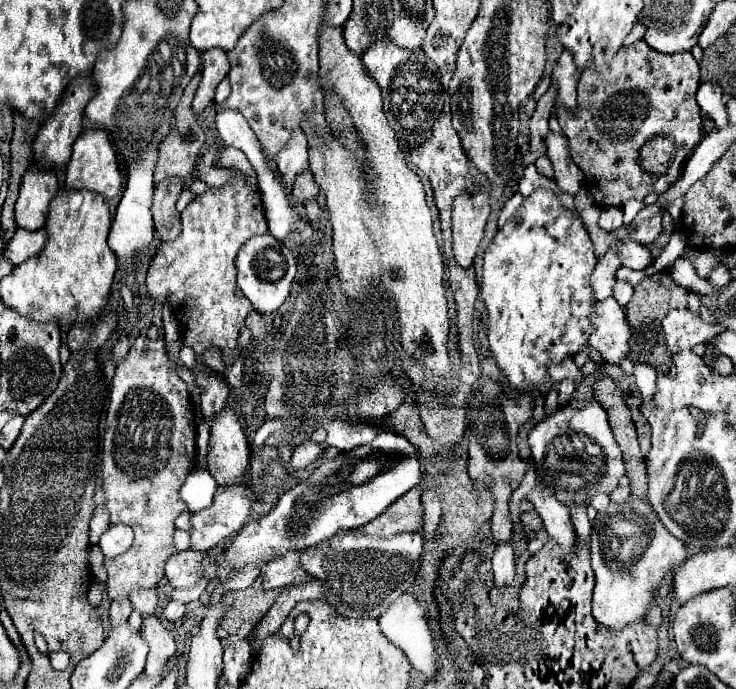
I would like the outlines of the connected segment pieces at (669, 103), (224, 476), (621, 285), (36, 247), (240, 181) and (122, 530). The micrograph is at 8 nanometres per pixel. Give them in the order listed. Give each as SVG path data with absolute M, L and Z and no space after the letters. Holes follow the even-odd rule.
M637 41L629 47L621 47L609 69L605 69L605 71L585 69L581 73L577 113L561 113L561 117L557 117L557 119L559 119L559 125L565 133L565 137L569 139L571 159L577 167L581 167L581 171L585 175L585 189L597 201L597 205L621 207L625 201L629 201L633 197L643 199L645 195L653 193L657 181L659 181L659 193L667 191L677 181L685 159L701 141L703 125L701 125L701 109L695 99L697 87L699 87L699 65L689 51L677 53L677 55L665 55L665 53L653 51L645 41ZM655 135L667 135L667 137L675 139L675 147L677 147L673 163L669 165L667 173L663 173L659 177L655 177L651 173L647 175L637 163L641 145L649 137L655 137Z
M219 413L211 421L211 439L207 453L207 469L219 487L241 485L251 461L247 437L235 413Z
M617 281L613 297L617 299L617 303L619 303L621 307L625 307L625 305L631 301L631 297L633 297L633 287L631 287L627 281Z
M17 229L13 235L13 241L3 251L3 257L7 257L13 265L21 265L23 261L39 255L45 247L47 241L47 231L39 229L35 233L25 233L25 229Z
M233 171L225 187L211 187L203 195L197 195L181 213L181 221L181 235L173 243L163 243L151 261L147 291L155 301L173 309L181 325L181 345L189 345L203 371L213 373L213 369L205 365L205 351L215 347L221 351L221 357L229 361L229 355L235 355L239 349L237 341L245 327L245 317L253 311L253 305L249 305L249 299L237 287L233 261L249 237L267 233L265 211L261 195L249 189L243 173Z
M111 525L99 541L99 547L105 555L105 559L113 559L121 553L125 553L133 543L133 529L129 525Z

